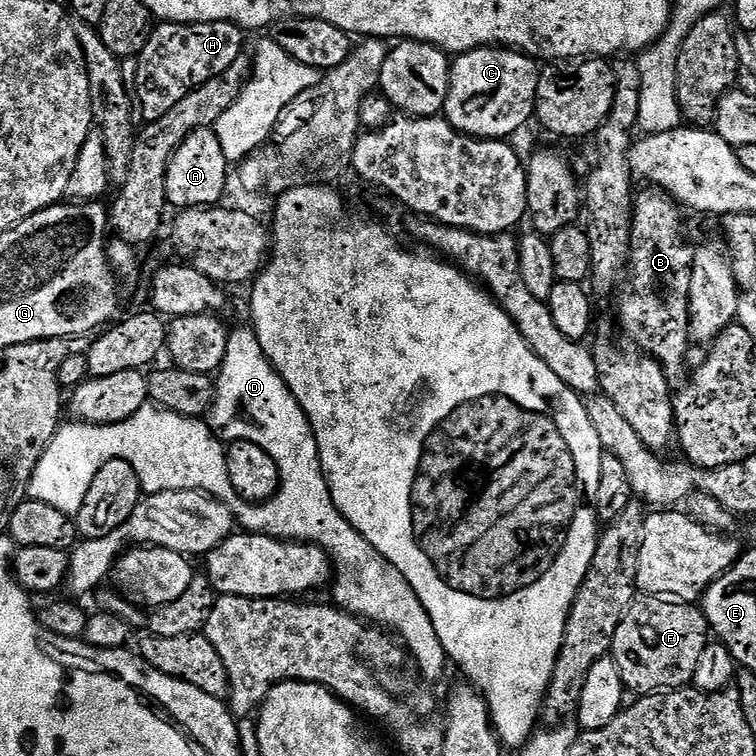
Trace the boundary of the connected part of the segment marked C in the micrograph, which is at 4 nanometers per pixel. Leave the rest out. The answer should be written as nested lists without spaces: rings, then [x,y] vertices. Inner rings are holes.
[[[485,46],[469,52],[459,53],[451,61],[449,74],[449,92],[442,97],[443,115],[466,136],[481,140],[504,140],[512,138],[516,131],[529,119],[533,119],[536,110],[536,95],[541,69],[536,68],[537,61],[523,50],[513,50],[508,46]]]

